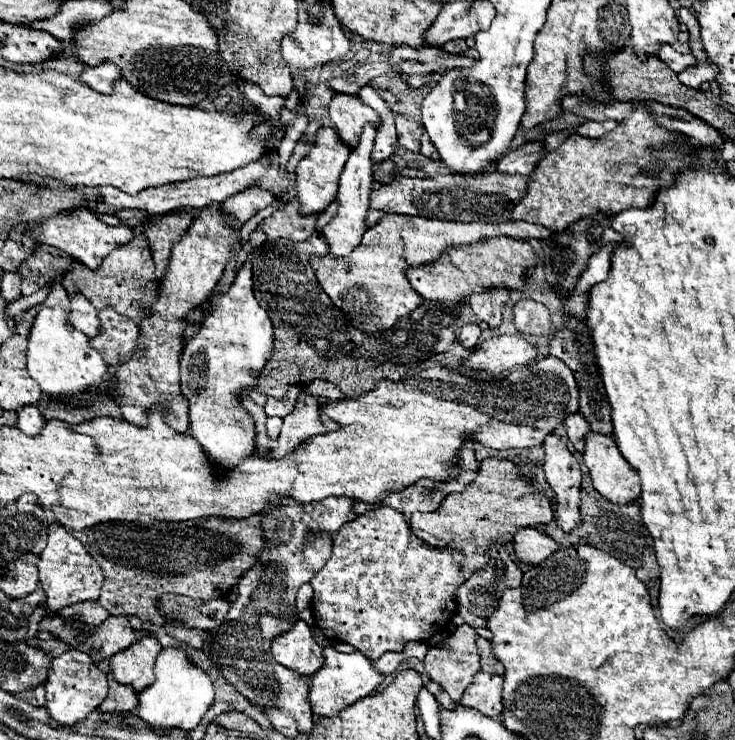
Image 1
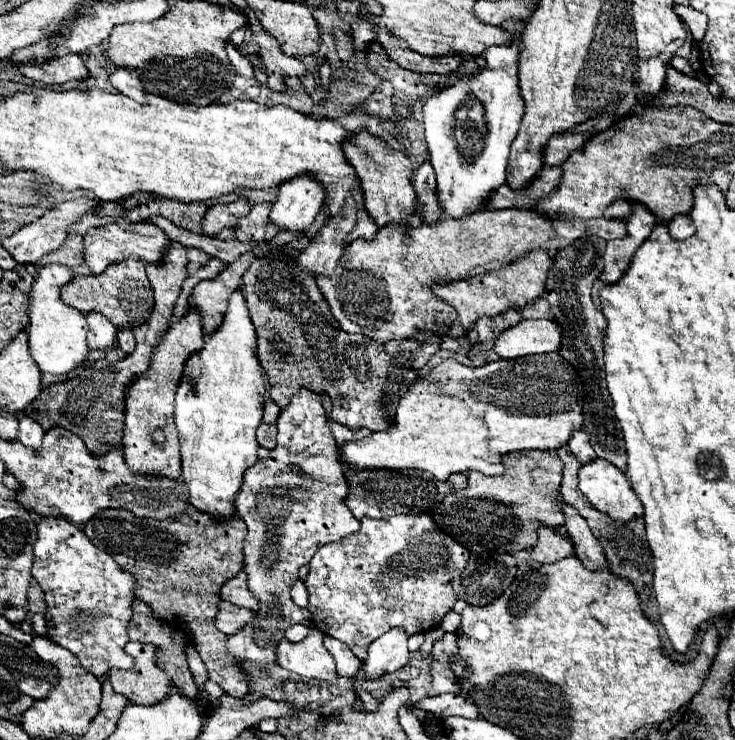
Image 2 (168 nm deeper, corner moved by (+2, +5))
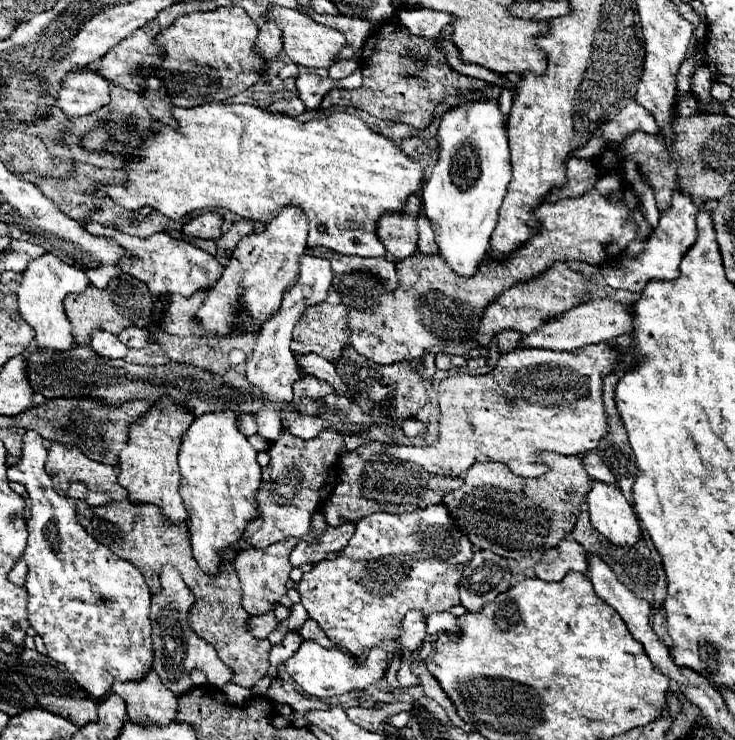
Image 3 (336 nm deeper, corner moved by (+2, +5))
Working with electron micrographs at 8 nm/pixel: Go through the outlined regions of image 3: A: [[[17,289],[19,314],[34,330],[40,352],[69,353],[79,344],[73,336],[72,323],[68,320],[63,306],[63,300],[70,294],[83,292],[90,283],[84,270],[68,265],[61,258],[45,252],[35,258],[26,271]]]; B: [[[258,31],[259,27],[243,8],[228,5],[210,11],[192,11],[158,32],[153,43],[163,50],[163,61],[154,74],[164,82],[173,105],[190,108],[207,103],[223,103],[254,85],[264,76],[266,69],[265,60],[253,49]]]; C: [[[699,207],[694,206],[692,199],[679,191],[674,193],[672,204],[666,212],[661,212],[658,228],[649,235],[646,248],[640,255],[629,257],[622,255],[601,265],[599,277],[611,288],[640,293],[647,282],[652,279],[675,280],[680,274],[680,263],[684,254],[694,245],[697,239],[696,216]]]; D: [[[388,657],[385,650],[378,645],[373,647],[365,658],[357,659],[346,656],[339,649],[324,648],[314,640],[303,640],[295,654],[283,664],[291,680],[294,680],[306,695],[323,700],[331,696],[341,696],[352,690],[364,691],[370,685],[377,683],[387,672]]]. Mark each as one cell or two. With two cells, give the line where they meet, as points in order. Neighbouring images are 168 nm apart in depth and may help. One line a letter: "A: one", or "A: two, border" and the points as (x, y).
A: one
B: one
C: one
D: one

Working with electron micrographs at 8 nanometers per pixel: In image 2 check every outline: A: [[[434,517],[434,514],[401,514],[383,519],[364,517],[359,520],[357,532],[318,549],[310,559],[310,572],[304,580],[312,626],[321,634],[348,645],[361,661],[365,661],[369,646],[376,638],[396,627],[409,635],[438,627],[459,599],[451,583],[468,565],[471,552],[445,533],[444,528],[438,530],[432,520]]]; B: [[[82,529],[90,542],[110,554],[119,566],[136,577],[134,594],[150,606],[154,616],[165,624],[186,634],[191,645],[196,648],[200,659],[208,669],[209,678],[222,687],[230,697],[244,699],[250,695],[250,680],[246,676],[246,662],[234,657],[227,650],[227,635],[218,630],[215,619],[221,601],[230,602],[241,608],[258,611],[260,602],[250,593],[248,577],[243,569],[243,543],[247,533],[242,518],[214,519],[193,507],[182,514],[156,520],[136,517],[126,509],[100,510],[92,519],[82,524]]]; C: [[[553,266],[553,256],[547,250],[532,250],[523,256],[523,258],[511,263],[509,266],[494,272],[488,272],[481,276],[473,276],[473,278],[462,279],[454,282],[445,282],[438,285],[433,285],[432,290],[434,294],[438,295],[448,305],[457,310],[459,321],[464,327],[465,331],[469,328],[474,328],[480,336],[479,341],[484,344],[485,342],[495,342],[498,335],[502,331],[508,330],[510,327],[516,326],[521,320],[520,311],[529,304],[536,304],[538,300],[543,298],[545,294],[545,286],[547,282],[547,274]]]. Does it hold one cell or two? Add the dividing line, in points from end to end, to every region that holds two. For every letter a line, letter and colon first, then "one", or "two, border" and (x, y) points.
A: one
B: two, border (243, 569), (220, 588), (221, 600)
C: two, border (519, 311), (511, 308), (494, 317), (482, 316), (473, 325), (474, 327)

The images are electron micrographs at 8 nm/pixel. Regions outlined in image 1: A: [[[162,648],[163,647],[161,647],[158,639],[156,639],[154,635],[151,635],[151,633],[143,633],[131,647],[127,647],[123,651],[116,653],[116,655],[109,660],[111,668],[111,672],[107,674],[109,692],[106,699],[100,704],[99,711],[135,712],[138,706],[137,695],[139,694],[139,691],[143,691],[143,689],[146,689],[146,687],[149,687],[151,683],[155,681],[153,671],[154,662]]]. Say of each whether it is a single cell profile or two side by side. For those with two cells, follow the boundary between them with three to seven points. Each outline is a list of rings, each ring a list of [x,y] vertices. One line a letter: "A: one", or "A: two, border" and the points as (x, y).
A: two, border (112, 672), (113, 677), (118, 682), (130, 685), (138, 692)

